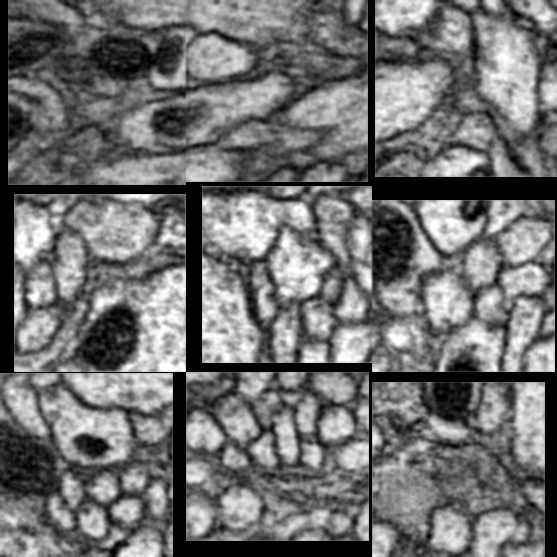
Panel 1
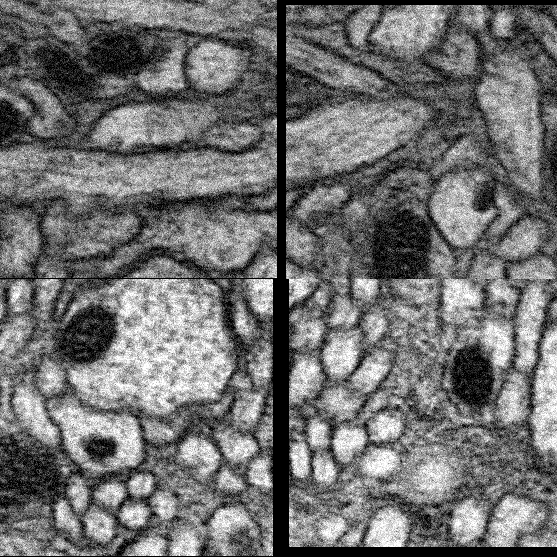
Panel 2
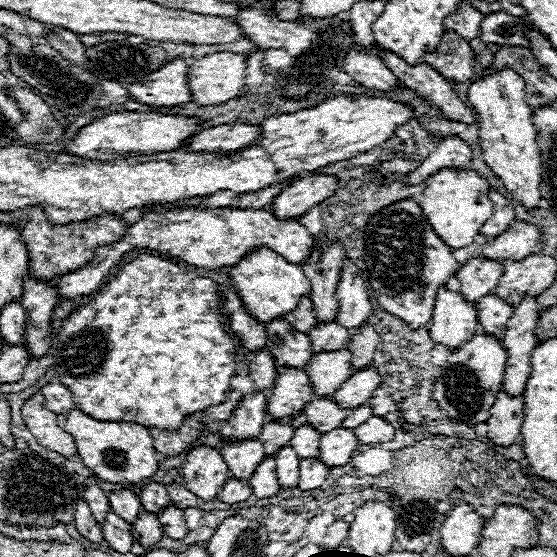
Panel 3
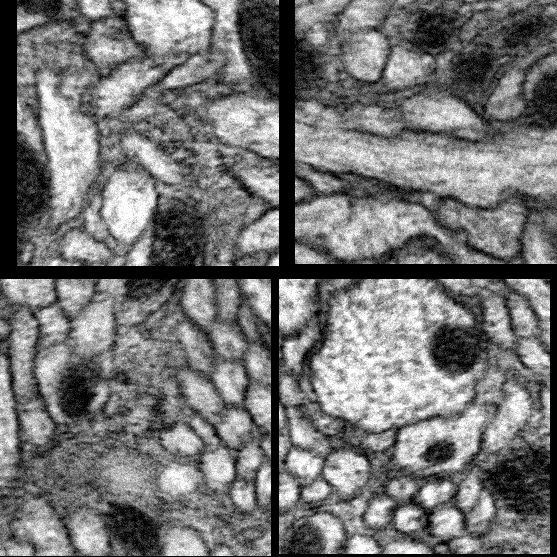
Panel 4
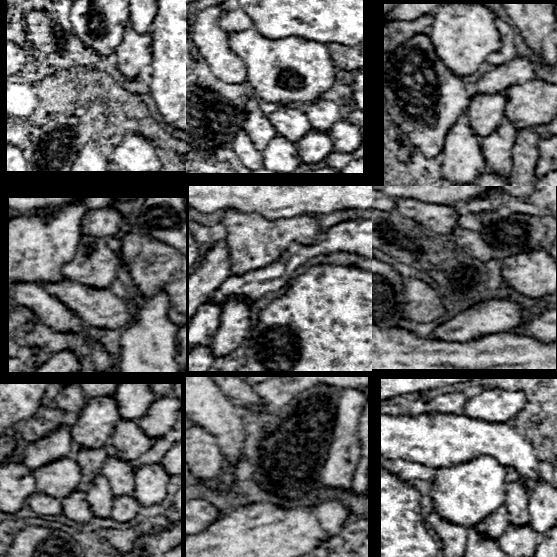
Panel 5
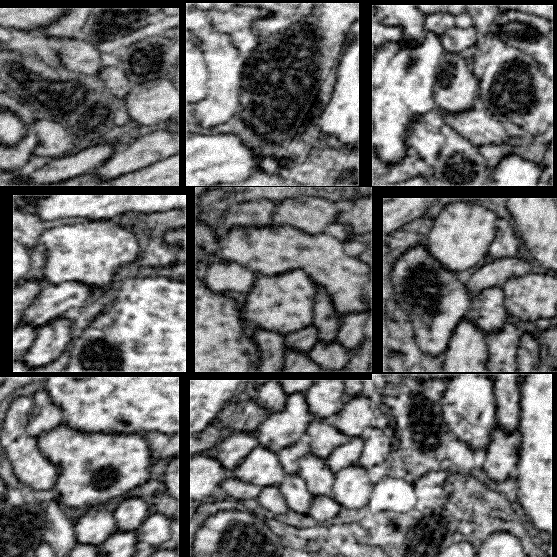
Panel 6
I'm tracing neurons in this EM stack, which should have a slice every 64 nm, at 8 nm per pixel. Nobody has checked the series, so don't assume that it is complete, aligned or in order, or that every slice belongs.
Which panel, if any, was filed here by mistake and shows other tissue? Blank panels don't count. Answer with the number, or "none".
none

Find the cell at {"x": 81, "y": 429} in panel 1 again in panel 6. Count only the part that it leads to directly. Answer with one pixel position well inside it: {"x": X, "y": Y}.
{"x": 93, "y": 470}

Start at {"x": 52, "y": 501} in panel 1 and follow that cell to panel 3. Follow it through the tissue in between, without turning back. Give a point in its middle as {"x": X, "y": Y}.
{"x": 85, "y": 524}

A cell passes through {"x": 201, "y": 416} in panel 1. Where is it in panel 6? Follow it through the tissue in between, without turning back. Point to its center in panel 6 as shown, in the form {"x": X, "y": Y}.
{"x": 199, "y": 477}

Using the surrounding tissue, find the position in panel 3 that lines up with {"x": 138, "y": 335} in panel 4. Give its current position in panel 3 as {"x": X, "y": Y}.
{"x": 410, "y": 342}

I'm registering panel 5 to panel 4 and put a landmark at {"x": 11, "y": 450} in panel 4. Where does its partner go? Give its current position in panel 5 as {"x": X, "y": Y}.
{"x": 161, "y": 74}

